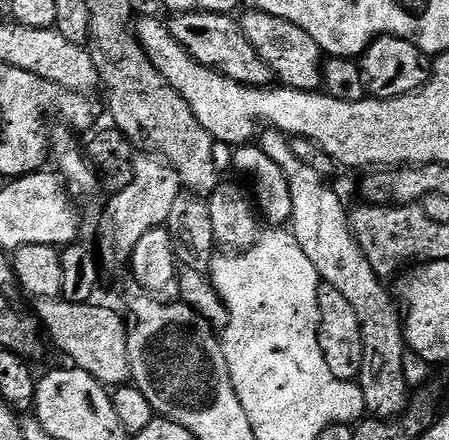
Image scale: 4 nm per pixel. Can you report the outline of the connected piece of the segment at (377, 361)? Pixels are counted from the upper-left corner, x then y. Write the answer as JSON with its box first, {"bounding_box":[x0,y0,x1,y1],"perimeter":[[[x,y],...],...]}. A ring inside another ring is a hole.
{"bounding_box":[259,127,411,420],"perimeter":[[[266,127],[260,133],[259,147],[268,158],[282,168],[283,174],[286,175],[291,194],[291,216],[288,223],[291,225],[293,237],[299,242],[299,246],[303,246],[303,254],[307,254],[307,258],[311,258],[311,264],[315,266],[322,281],[335,286],[335,290],[339,290],[339,294],[343,294],[343,298],[347,298],[347,302],[351,302],[355,314],[359,314],[359,324],[363,330],[363,370],[359,377],[359,383],[363,390],[366,413],[373,418],[392,420],[393,417],[400,416],[409,407],[411,399],[411,389],[403,372],[403,358],[407,351],[407,345],[402,309],[399,307],[394,293],[392,296],[385,289],[386,281],[375,274],[371,262],[365,257],[353,233],[353,228],[349,224],[350,209],[345,208],[340,194],[329,185],[330,181],[326,176],[319,174],[319,170],[313,169],[312,166],[307,166],[307,162],[303,162],[295,155],[295,150],[291,150],[289,141],[290,137],[286,136],[284,132]]]}

